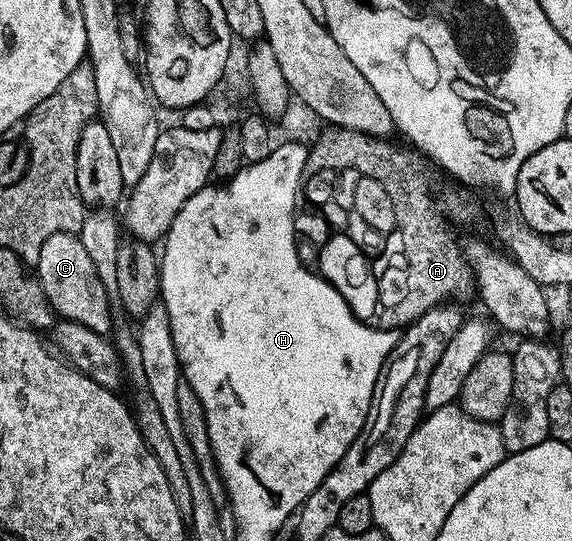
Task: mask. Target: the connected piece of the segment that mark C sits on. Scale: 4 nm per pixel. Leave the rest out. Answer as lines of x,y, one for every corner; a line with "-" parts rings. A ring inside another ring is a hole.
56,233
44,241
40,249
40,257
36,264
36,274
48,301
52,305
55,316
63,320
71,319
80,325
88,325
96,333
106,335
111,330
110,310
112,304
108,293
100,281
87,250
81,244
77,234
-
109,329
109,330
108,330

